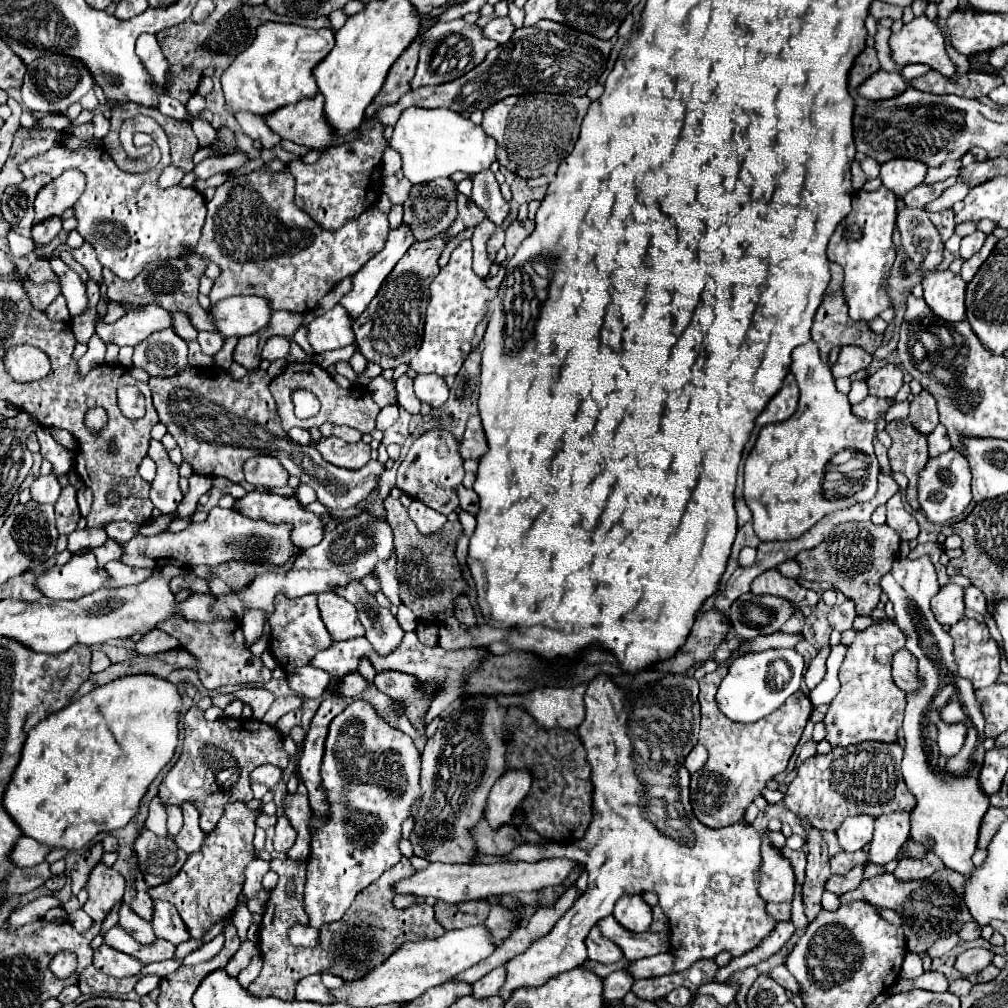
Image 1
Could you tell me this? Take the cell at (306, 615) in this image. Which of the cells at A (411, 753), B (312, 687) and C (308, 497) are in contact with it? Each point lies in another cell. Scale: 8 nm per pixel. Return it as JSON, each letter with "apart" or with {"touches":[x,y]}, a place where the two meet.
{"A":"apart","B":{"touches":[295,668]},"C":"apart"}

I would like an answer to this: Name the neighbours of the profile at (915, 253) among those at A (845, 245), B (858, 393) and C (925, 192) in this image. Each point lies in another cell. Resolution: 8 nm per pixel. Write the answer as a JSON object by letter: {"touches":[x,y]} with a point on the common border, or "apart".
{"A":{"touches":[895,221]},"B":"apart","C":{"touches":[914,207]}}

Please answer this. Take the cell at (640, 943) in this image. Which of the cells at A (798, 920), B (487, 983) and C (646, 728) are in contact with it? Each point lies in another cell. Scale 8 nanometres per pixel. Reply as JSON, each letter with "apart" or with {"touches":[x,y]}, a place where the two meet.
{"A":"apart","B":"apart","C":{"touches":[668,940]}}

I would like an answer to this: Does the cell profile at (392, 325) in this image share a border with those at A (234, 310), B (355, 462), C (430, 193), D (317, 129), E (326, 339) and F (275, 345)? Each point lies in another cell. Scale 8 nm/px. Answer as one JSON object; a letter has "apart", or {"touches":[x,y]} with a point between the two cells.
{"A":"apart","B":"apart","C":{"touches":[450,225]},"D":"apart","E":{"touches":[354,332]},"F":"apart"}

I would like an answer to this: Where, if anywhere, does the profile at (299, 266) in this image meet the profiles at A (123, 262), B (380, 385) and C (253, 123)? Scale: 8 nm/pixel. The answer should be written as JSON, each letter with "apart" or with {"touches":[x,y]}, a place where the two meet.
{"A":{"touches":[202,226]},"B":"apart","C":"apart"}

